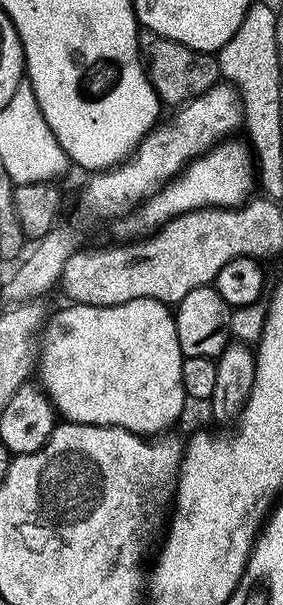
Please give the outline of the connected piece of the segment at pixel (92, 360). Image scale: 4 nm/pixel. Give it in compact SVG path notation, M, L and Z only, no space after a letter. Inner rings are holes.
M134 298L130 302L122 302L118 306L86 306L69 303L56 317L49 319L42 330L42 343L38 348L38 383L43 388L53 408L65 421L74 424L104 424L107 428L124 428L127 432L135 432L145 438L155 437L163 433L180 416L186 405L184 387L182 386L182 362L184 355L178 346L178 330L173 309L169 305L158 302L154 298Z

